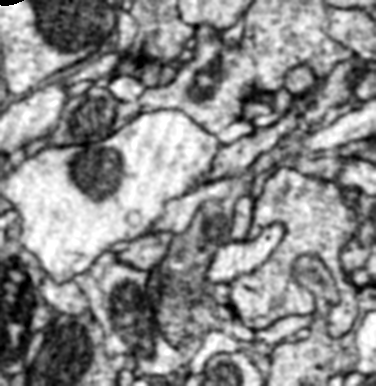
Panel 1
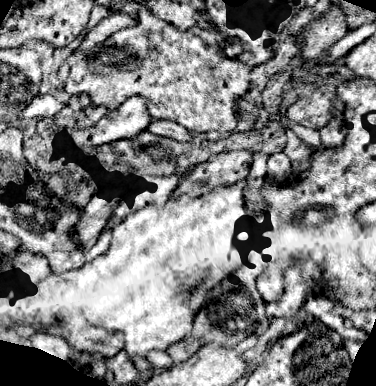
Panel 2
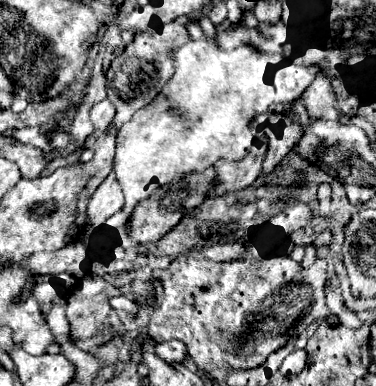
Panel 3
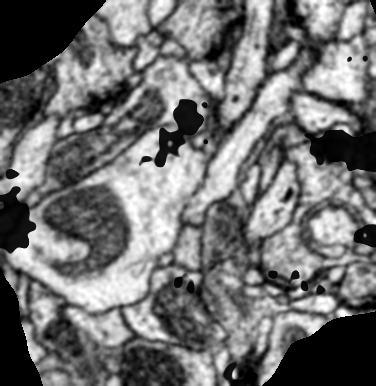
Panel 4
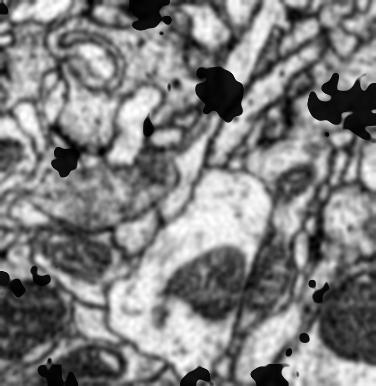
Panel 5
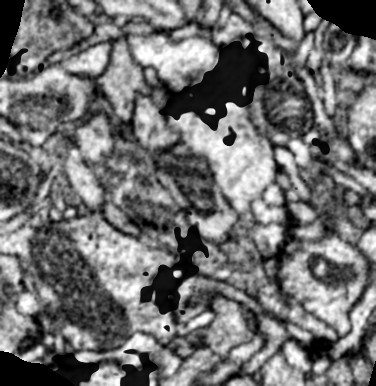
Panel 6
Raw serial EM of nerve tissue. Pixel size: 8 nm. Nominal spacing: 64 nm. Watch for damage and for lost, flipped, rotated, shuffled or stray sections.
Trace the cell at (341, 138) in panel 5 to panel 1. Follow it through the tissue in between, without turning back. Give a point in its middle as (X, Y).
(232, 33)

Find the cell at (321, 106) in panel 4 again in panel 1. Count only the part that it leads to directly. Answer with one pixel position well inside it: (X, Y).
(367, 179)

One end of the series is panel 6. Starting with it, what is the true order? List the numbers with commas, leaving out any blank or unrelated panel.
6, 3, 2, 1, 5, 4

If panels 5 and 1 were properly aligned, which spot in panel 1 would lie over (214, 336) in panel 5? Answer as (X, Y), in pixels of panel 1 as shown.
(44, 161)

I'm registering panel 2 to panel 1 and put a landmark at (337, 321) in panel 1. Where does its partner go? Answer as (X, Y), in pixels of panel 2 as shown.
(117, 2)

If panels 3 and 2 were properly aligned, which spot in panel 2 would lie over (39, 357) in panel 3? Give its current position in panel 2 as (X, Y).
(367, 76)

